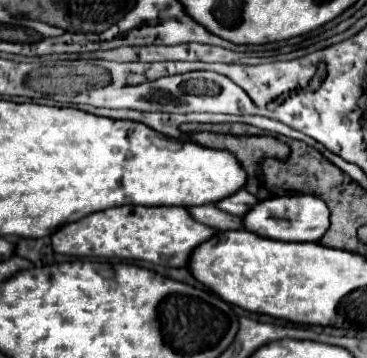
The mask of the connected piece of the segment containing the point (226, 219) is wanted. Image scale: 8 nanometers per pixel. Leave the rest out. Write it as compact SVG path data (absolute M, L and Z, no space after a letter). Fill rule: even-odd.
M202 205L202 207L188 207L190 215L216 229L216 231L228 231L228 229L242 229L242 219L240 217L234 217L230 213L224 213L220 209L216 209L216 205Z

